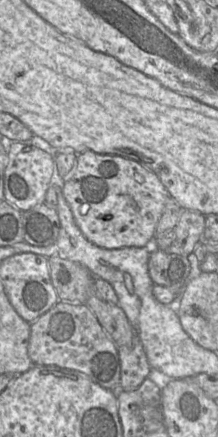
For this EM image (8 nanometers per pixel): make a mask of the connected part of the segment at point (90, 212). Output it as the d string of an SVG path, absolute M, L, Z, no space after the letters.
M85 151L77 155L75 171L61 182L62 193L75 222L90 242L105 249L151 246L157 223L169 196L155 172L131 158Z

